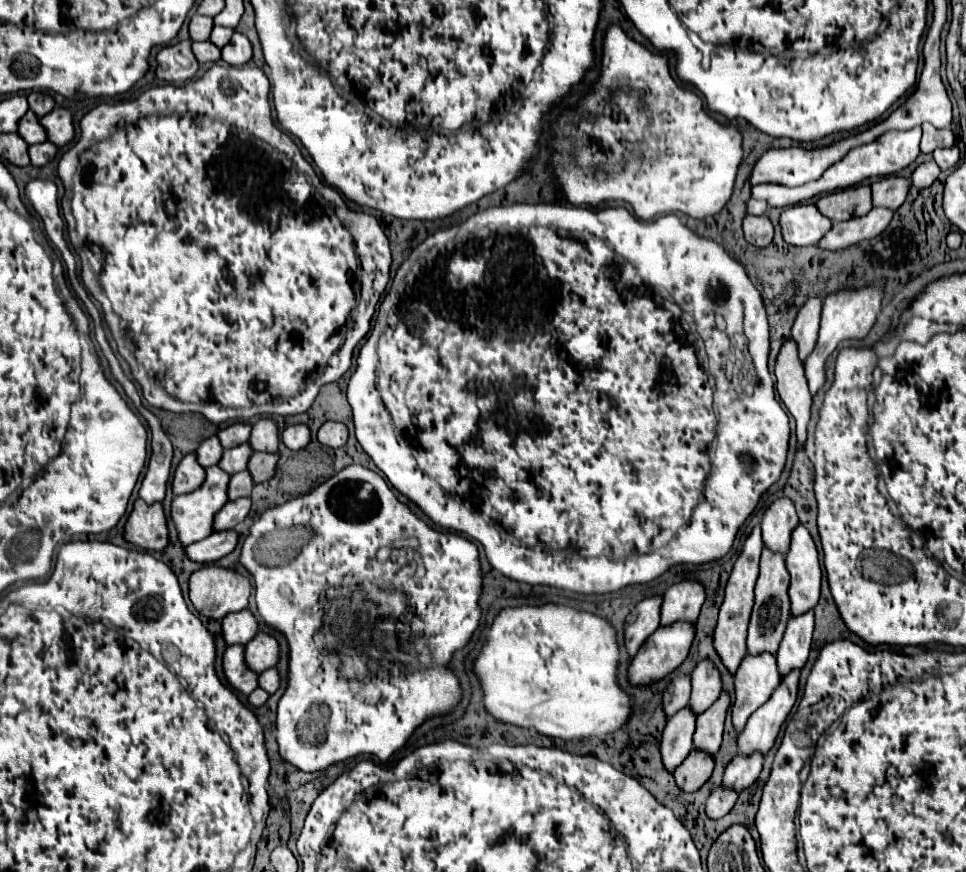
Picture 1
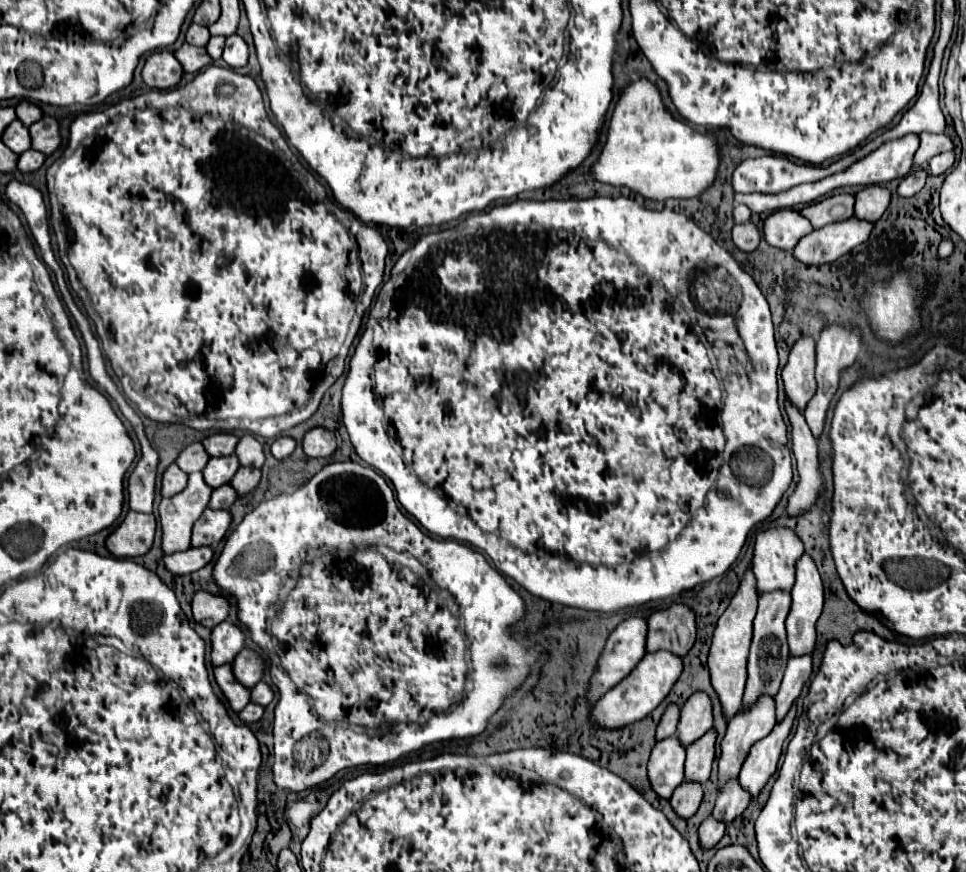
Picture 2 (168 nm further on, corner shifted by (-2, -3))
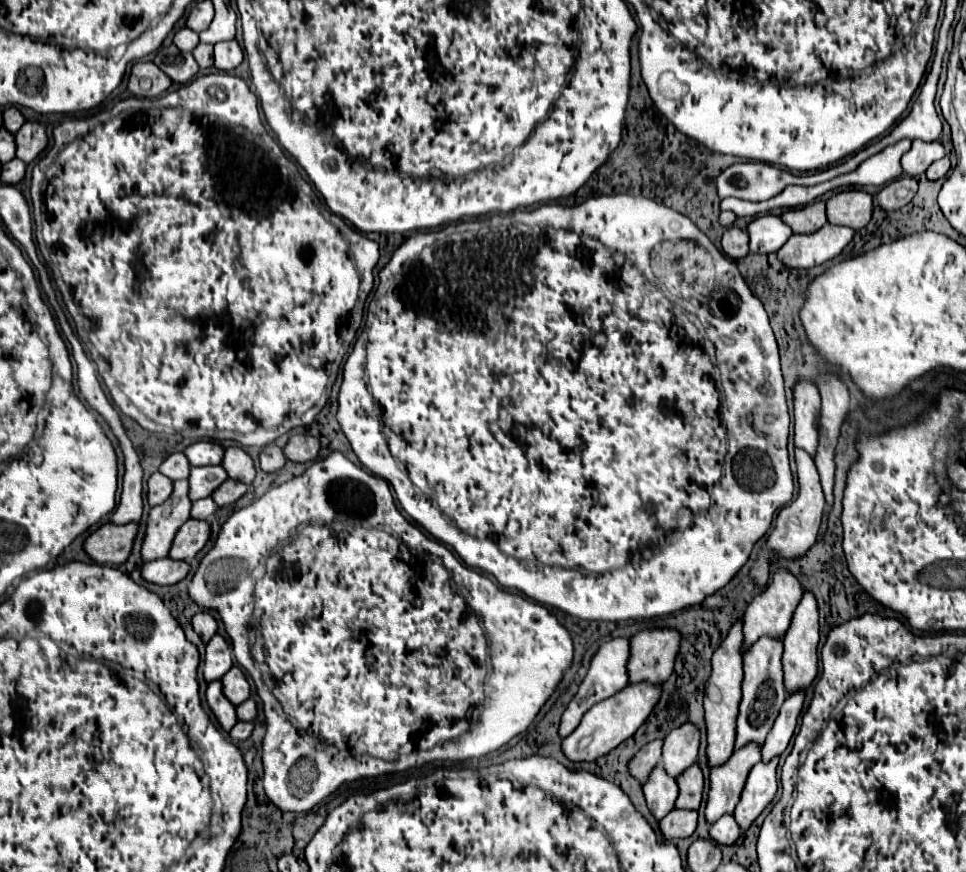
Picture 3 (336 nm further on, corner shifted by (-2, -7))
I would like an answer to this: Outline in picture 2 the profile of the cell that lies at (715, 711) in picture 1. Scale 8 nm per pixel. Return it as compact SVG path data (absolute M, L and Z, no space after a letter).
M707 731L707 735L703 735L703 739L697 739L693 747L687 747L685 781L703 785L709 779L713 759L715 759L715 731Z

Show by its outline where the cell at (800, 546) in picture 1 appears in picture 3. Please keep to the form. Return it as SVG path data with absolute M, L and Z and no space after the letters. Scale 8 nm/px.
M805 591L801 597L801 603L797 605L791 625L785 631L783 637L785 653L783 653L783 671L785 671L785 689L797 691L803 687L809 687L811 681L817 675L817 645L819 645L819 607L815 603L815 595L811 591Z

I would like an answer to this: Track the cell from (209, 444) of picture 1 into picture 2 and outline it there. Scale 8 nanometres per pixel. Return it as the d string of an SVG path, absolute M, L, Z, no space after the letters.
M191 443L189 447L185 447L175 463L179 465L181 471L187 471L187 473L193 473L193 471L203 471L203 467L207 465L207 459L209 455L203 451L203 445L201 443Z

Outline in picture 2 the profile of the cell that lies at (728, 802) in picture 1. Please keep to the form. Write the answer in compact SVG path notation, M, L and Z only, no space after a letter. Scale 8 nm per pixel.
M707 817L699 827L699 845L703 849L713 849L723 839L723 833L725 833L725 823Z

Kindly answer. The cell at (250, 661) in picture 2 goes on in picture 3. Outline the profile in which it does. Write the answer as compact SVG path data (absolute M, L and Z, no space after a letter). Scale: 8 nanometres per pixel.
M231 667L231 671L227 671L227 675L223 675L221 683L223 683L225 697L233 705L239 705L239 703L247 701L249 695L251 695L251 685L249 685L243 669L239 669L239 667Z

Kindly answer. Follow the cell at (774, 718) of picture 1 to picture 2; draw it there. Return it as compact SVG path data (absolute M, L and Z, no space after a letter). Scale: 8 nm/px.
M795 707L791 709L791 715L787 715L783 723L777 723L777 727L773 727L767 739L761 739L761 743L755 743L755 747L751 747L739 773L739 785L751 795L751 799L757 799L761 789L777 771L781 747L791 733L793 719L795 719Z

